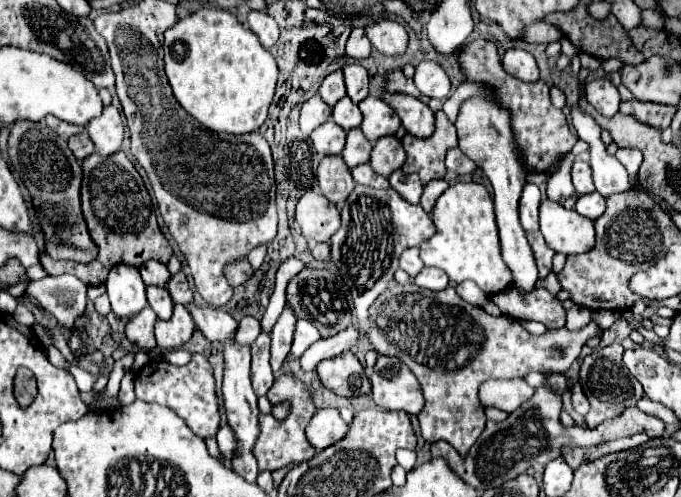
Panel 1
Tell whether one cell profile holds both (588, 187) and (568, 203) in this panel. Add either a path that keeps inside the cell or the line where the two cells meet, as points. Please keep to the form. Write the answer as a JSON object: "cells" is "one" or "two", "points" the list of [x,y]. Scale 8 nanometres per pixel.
{"cells":"two","points":[[575,159],[571,167],[572,182],[575,186],[575,189],[577,190],[577,193],[580,196]]}

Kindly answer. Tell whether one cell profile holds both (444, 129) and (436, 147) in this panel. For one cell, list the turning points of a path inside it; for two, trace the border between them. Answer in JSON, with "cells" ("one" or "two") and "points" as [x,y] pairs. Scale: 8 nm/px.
{"cells":"one","points":[[442,138]]}

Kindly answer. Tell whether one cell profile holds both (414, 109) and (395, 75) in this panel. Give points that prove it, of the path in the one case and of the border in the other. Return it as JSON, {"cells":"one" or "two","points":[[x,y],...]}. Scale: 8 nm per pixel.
{"cells":"two","points":[[385,83],[385,87],[387,87],[389,93],[404,93],[405,95],[416,97],[417,99],[419,99],[419,101],[428,104]]}

